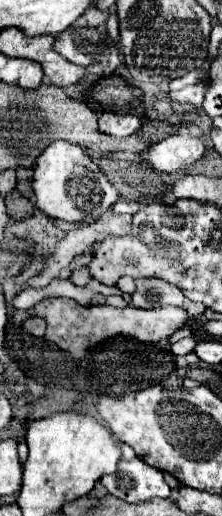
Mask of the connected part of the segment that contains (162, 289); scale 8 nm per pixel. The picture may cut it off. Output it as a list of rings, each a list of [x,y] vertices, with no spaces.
[[[138,280],[138,290],[136,294],[132,294],[132,306],[136,308],[158,308],[164,304],[172,304],[172,306],[182,306],[184,310],[188,310],[188,314],[192,318],[198,318],[204,314],[206,306],[188,300],[180,288],[164,282],[164,280]]]

